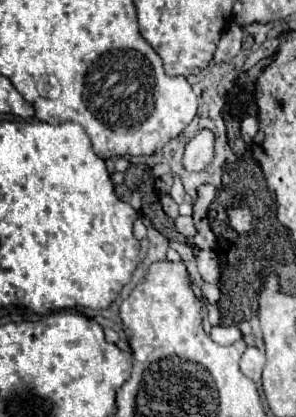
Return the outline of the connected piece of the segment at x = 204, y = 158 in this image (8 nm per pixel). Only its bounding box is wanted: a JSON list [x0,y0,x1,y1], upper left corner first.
[184,129,214,171]

